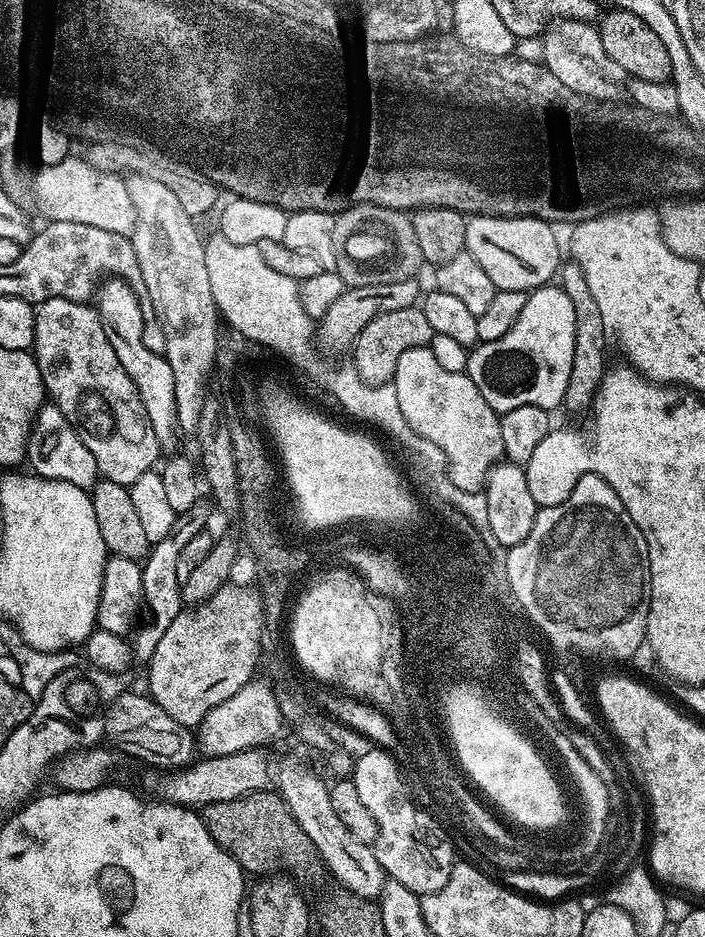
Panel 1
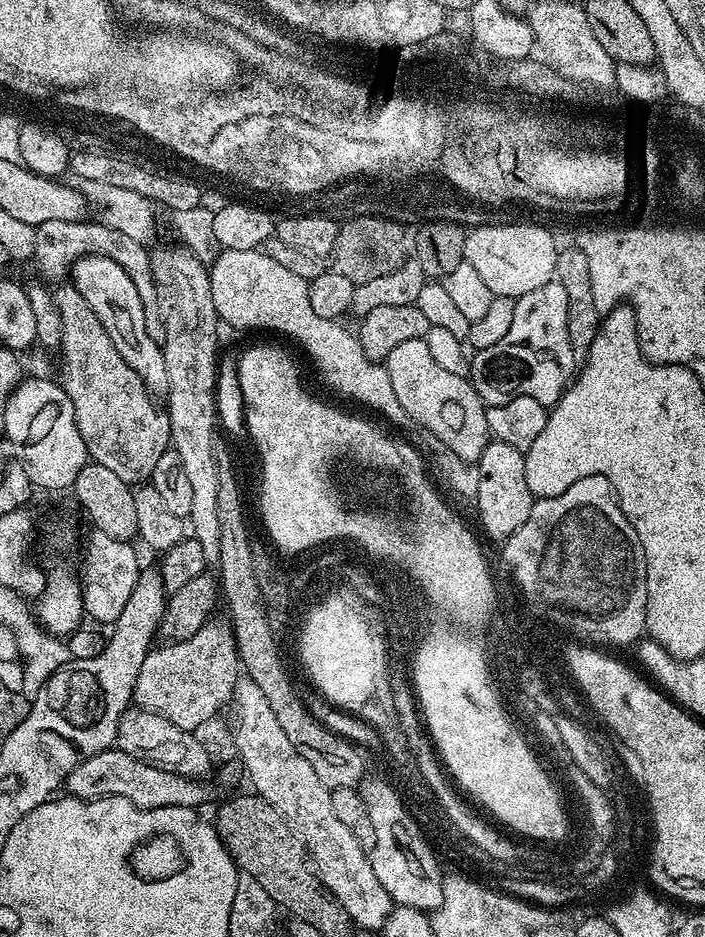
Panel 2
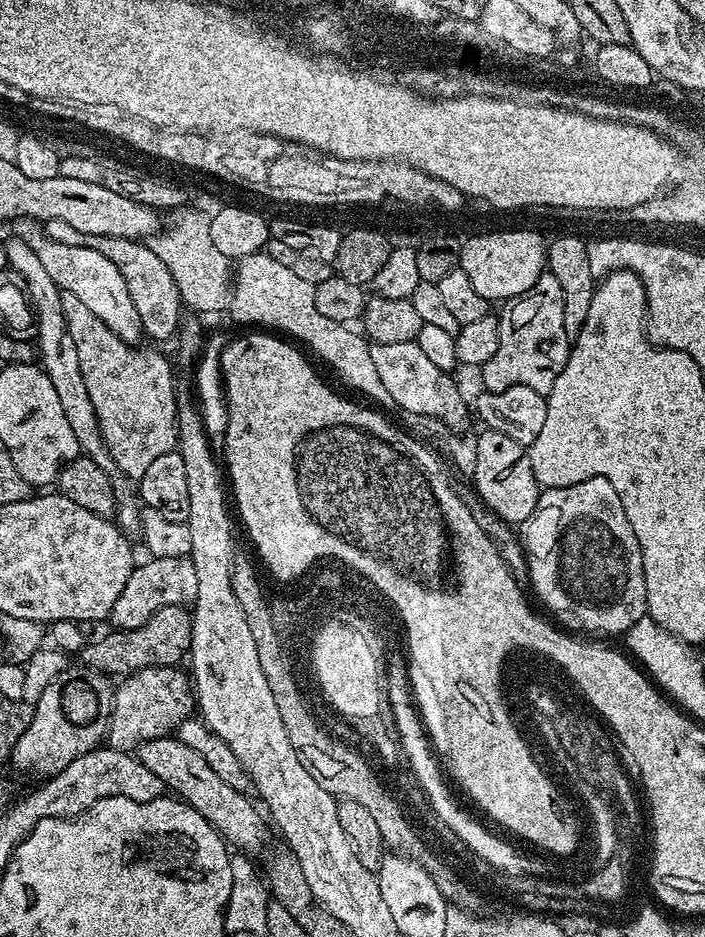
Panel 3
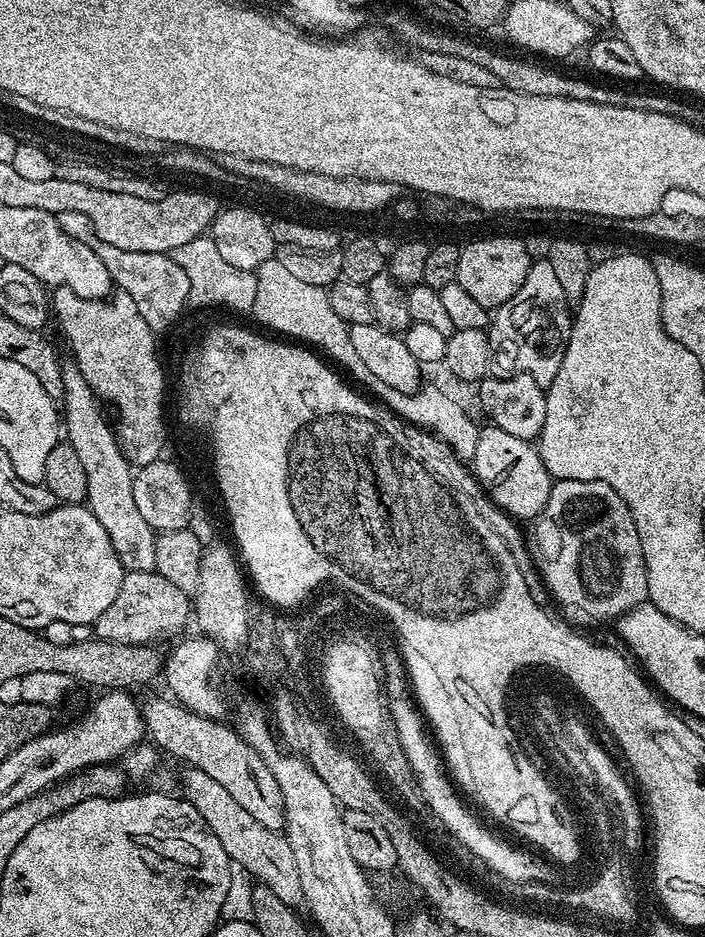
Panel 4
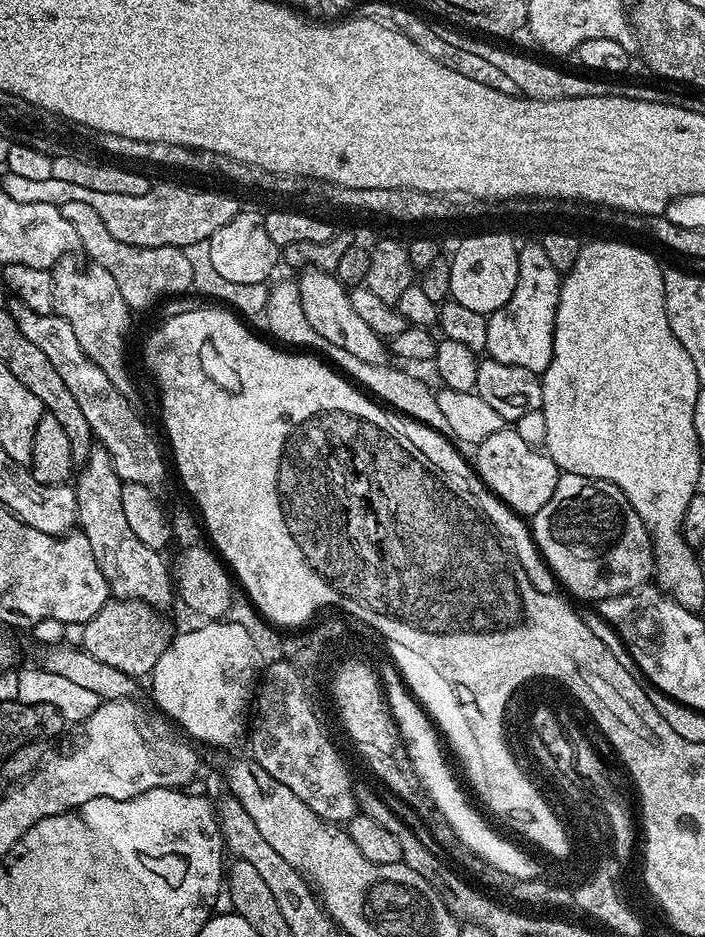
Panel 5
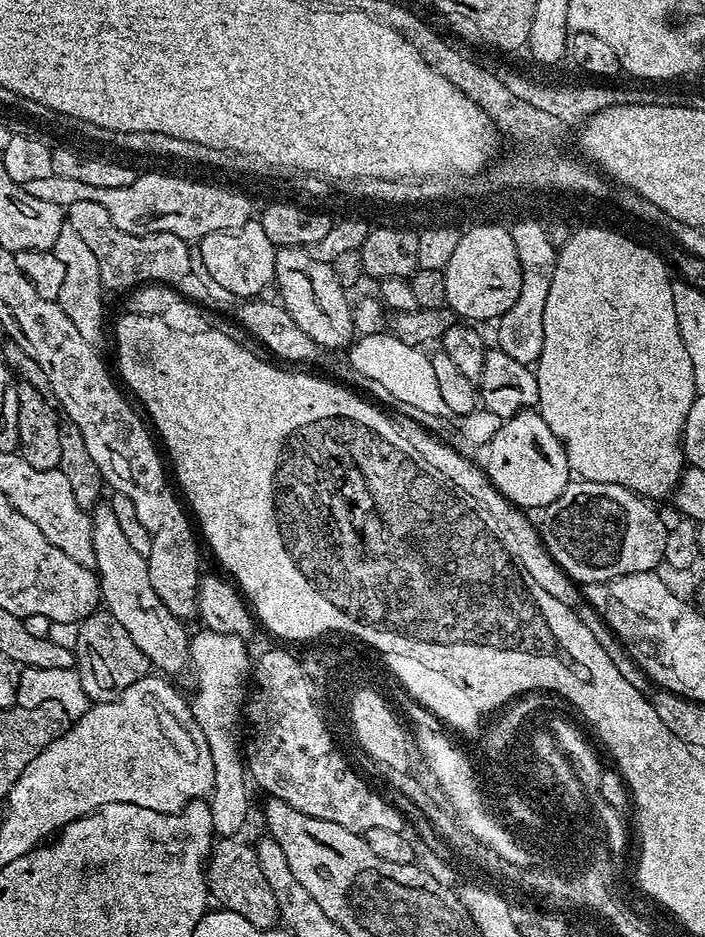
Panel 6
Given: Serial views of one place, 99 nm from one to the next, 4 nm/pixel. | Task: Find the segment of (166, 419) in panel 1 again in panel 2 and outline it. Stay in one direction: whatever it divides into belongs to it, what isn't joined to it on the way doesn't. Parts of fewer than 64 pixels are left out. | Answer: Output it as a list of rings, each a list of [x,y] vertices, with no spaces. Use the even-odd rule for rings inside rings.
[[[84,256],[76,261],[70,269],[70,284],[86,298],[86,306],[94,310],[98,322],[102,322],[102,330],[110,334],[110,342],[114,342],[114,350],[126,358],[126,366],[134,370],[142,378],[148,391],[153,394],[164,394],[168,391],[168,375],[166,374],[166,358],[161,345],[146,334],[146,314],[142,310],[142,298],[138,298],[138,289],[134,281],[118,262],[105,256]]]

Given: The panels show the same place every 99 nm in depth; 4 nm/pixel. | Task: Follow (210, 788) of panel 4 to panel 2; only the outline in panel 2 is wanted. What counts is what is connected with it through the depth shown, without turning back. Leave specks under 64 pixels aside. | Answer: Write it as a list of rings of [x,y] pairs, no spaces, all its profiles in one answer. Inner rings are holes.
[[[129,706],[120,715],[115,747],[134,758],[145,760],[147,764],[156,764],[174,774],[204,778],[212,768],[212,760],[208,757],[207,746],[198,737],[196,732],[187,732],[185,728],[174,726],[174,722],[170,722],[165,716],[159,716],[156,712],[139,706]]]

